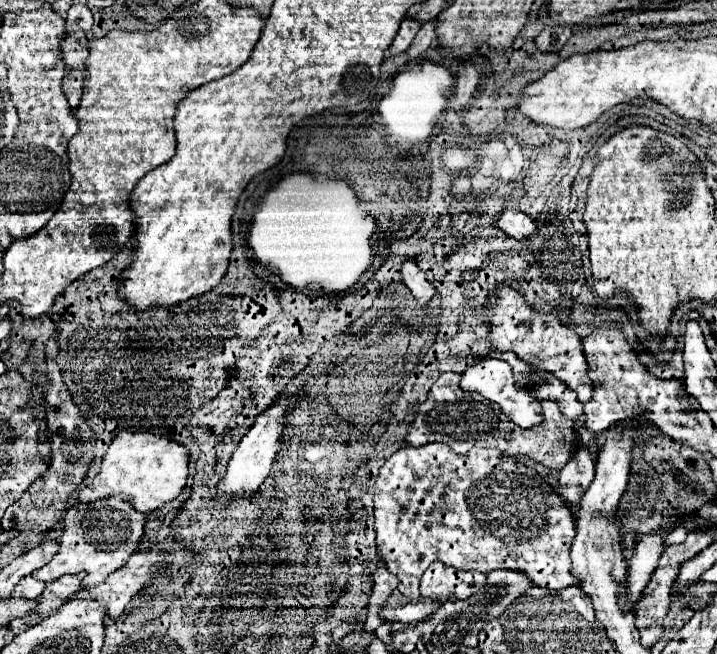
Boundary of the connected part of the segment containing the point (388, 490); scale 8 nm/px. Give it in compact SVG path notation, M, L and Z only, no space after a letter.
M427 443L423 447L403 447L397 453L393 453L385 465L379 471L377 483L375 483L375 535L377 535L377 549L379 555L385 563L385 567L389 569L389 573L399 577L399 591L409 599L409 601L417 601L421 597L419 593L419 583L421 583L421 575L425 573L425 569L433 563L433 561L443 561L445 565L451 565L455 569L475 569L481 573L491 573L495 569L511 569L511 571L521 571L533 585L537 587L547 587L547 589L565 589L569 585L577 585L577 579L571 575L571 559L569 559L569 547L573 543L573 535L575 535L575 519L573 513L569 511L567 503L553 491L553 487L541 477L537 475L533 469L525 467L523 463L503 457L501 451L497 449L471 449L471 455L457 455L451 451L451 447L445 447L445 443Z

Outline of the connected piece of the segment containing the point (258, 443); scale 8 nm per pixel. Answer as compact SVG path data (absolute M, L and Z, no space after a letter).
M285 395L277 403L273 403L263 415L257 417L255 425L241 439L235 455L229 461L227 473L225 473L223 481L217 487L217 501L219 503L229 503L233 499L233 495L251 493L251 491L257 491L261 487L261 483L265 481L265 477L271 473L271 467L275 463L277 453L281 451L281 435L283 435L283 429L285 429L285 423L287 423L285 421L285 415L293 407L295 407L295 399L291 399L289 395Z

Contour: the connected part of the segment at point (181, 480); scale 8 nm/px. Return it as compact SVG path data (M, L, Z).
M121 431L107 455L103 457L103 469L101 473L83 487L77 495L81 503L93 503L97 499L109 499L115 495L125 495L137 511L149 513L155 509L161 509L165 503L179 497L179 493L185 489L189 477L189 447L179 445L177 441L165 439L161 435L153 433L131 433Z

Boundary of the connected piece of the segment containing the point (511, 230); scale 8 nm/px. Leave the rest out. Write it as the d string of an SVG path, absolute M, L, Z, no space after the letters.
M511 207L503 209L503 213L501 213L499 221L497 221L497 227L503 229L513 239L529 239L531 235L537 233L535 221L525 213L513 211Z

